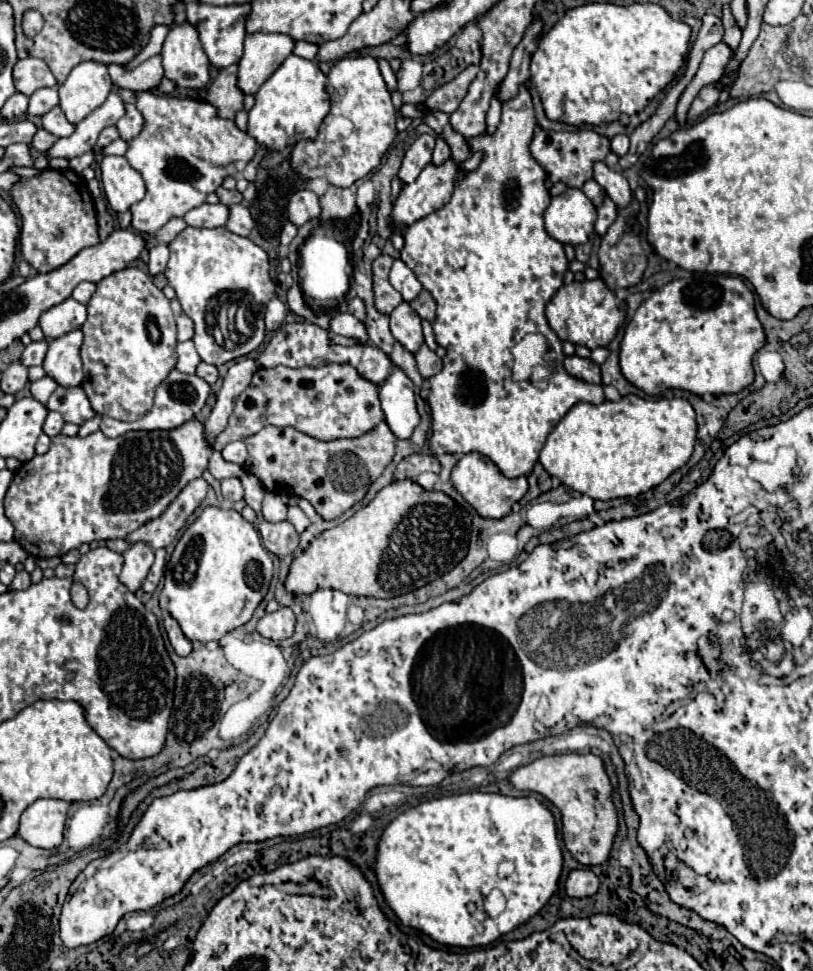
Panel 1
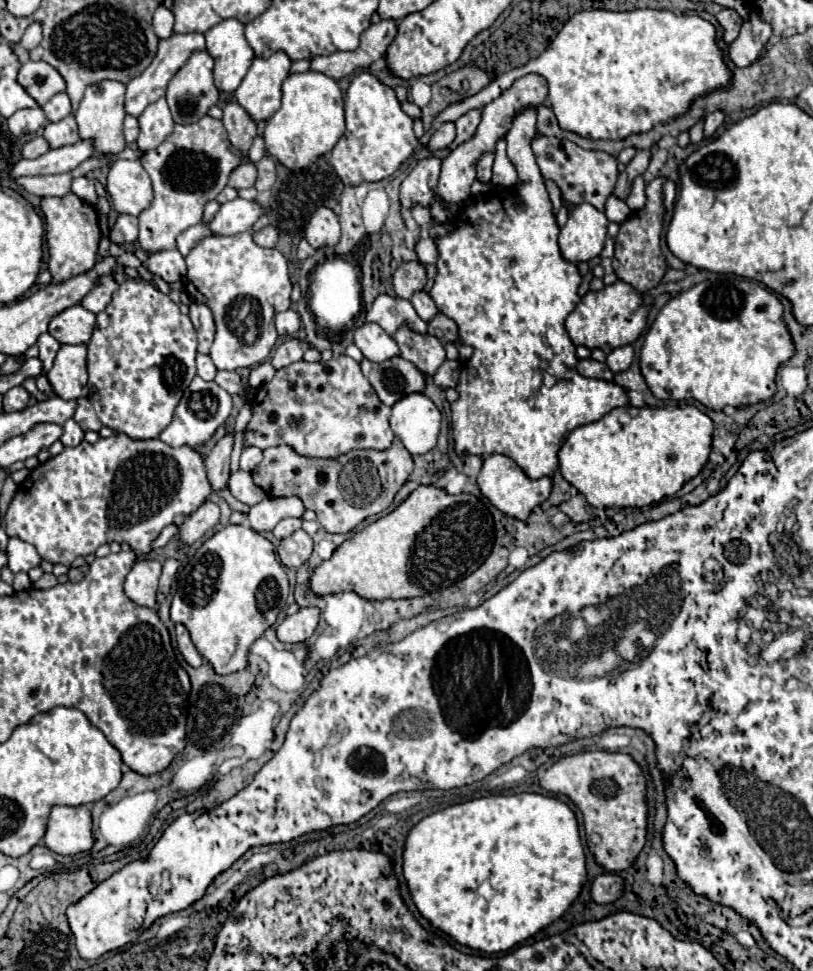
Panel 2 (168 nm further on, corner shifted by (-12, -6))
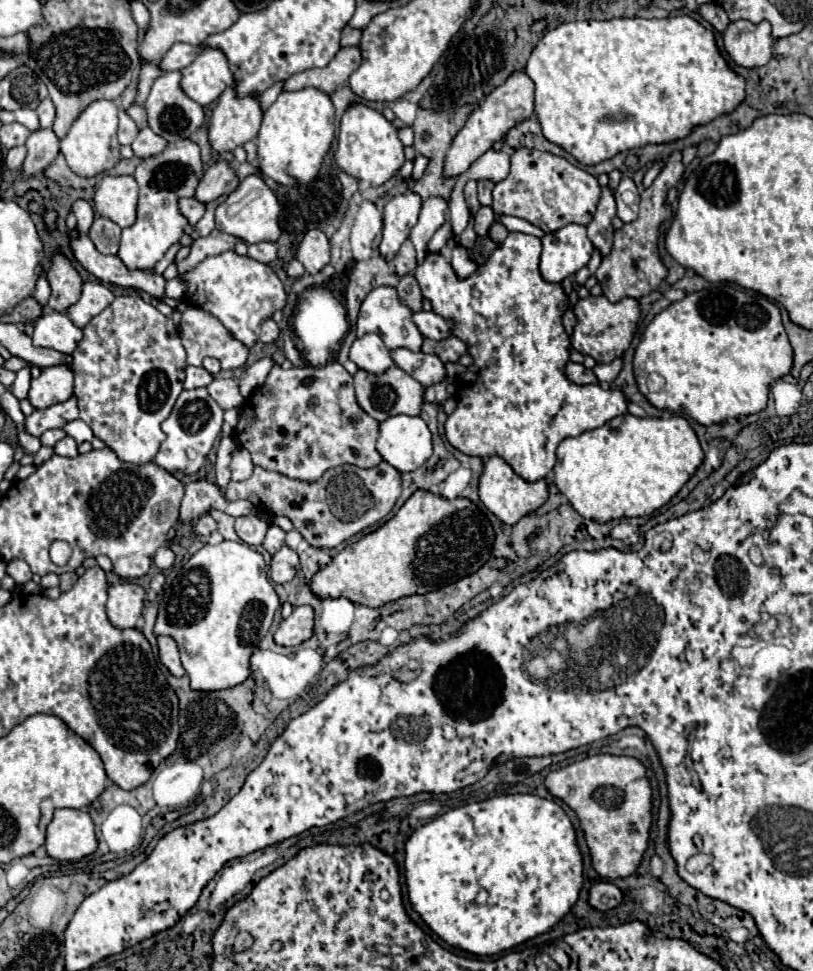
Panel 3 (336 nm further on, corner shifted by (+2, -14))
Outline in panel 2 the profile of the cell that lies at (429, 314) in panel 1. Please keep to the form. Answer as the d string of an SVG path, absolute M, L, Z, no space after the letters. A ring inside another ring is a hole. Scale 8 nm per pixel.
M437 312L437 316L427 322L427 326L429 326L429 334L437 336L443 344L457 340L457 324L441 312Z

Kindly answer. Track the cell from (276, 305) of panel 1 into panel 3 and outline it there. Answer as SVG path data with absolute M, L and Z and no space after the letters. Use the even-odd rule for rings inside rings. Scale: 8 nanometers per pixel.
M267 320L261 328L261 342L275 342L279 338L279 326L273 320Z

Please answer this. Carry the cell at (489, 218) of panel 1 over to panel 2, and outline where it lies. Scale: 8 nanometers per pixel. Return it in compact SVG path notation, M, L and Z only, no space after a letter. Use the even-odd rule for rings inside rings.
M525 108L523 112L519 112L513 120L513 126L509 130L509 146L507 146L507 156L511 160L511 164L515 166L517 170L517 184L515 188L511 190L501 190L501 192L493 192L489 196L477 196L475 200L467 202L463 206L463 210L453 216L453 232L445 234L445 236L439 236L435 238L435 246L437 246L437 276L435 276L435 284L431 288L431 298L433 302L437 304L437 308L449 316L451 320L457 322L457 328L459 328L459 334L457 334L457 344L465 344L465 346L471 346L473 348L473 356L465 362L463 370L461 370L461 376L459 376L459 384L457 384L457 394L459 398L451 404L451 430L453 430L453 440L455 440L455 454L459 456L465 456L465 454L475 454L475 456L489 456L489 454L503 454L503 456L509 456L515 464L519 464L519 468L529 476L529 478L543 478L543 476L551 476L555 470L557 470L557 452L559 448L563 446L567 434L577 428L577 426L583 426L583 424L589 424L589 422L595 422L599 420L601 416L605 416L607 412L611 412L613 408L619 408L619 406L627 406L627 394L621 386L617 386L615 382L605 382L605 380L593 380L593 378L585 378L577 372L577 356L575 356L575 346L571 342L571 338L567 336L565 332L565 318L567 314L575 308L575 304L581 300L579 294L577 294L577 288L581 284L581 274L579 274L579 268L577 264L569 262L563 258L561 250L559 250L559 244L557 244L557 234L559 234L559 226L557 226L557 220L555 220L555 212L553 212L553 204L549 200L549 194L545 190L545 180L543 180L543 174L535 162L535 156L533 156L533 150L531 150L531 140L537 136L537 112L535 108ZM541 334L547 334L547 340L551 346L545 346L541 342ZM541 370L547 370L549 374L555 374L559 380L553 388L545 388L541 384Z

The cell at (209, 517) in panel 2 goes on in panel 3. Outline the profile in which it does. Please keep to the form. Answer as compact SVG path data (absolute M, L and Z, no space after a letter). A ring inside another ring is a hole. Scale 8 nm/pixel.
M209 514L201 516L201 518L195 522L195 534L209 536L209 534L211 534L211 532L215 532L215 530L217 530L217 522L215 522Z

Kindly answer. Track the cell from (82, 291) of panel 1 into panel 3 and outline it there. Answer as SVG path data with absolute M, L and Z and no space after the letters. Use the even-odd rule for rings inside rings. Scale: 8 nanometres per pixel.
M85 282L79 302L73 304L67 314L69 314L69 318L71 318L71 322L75 326L85 328L89 324L89 320L93 316L101 314L113 300L115 300L115 296L105 284L101 284L101 282Z

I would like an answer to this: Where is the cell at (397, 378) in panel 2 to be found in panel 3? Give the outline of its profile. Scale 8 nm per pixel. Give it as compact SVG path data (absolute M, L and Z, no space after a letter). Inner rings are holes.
M391 366L385 374L371 374L365 370L359 370L355 374L357 402L377 422L383 422L383 420L397 416L397 414L417 416L421 412L421 406L423 406L423 392L425 392L425 388L397 366Z

